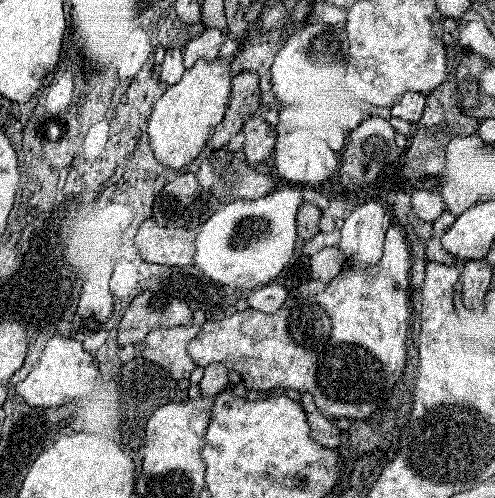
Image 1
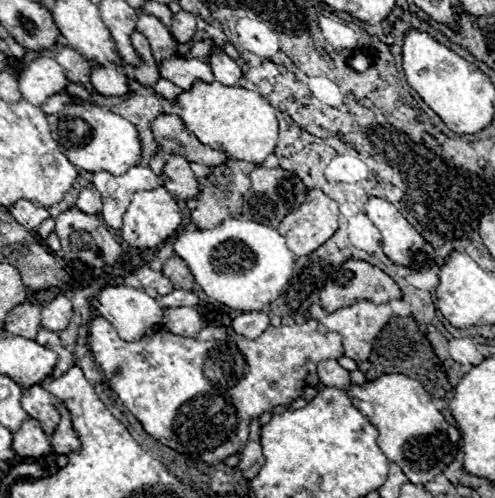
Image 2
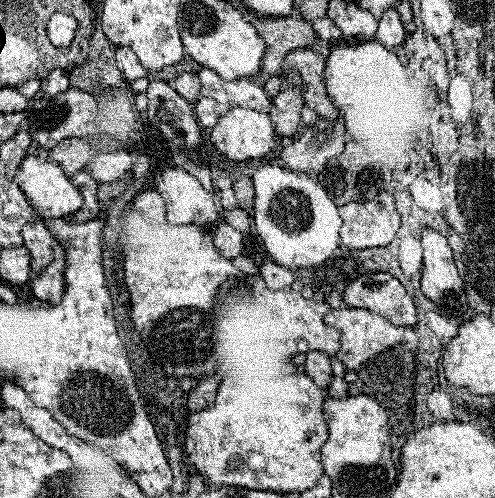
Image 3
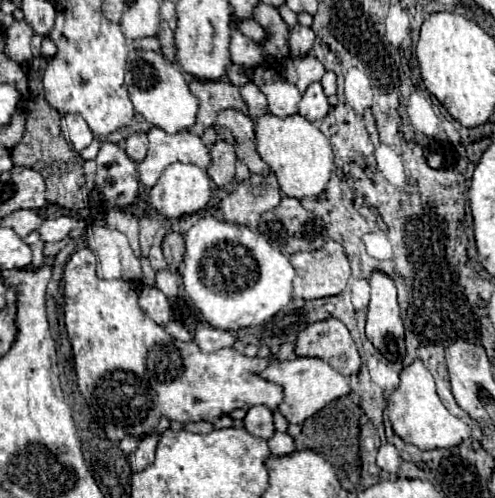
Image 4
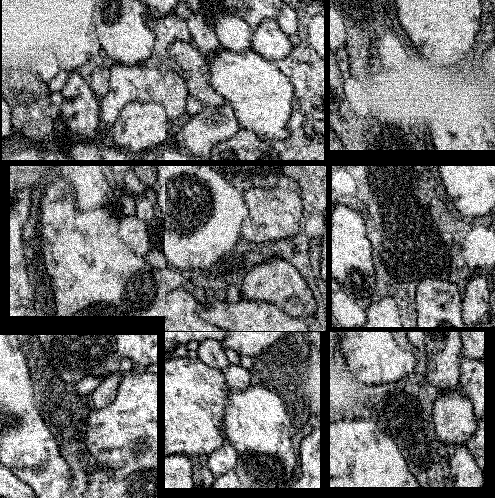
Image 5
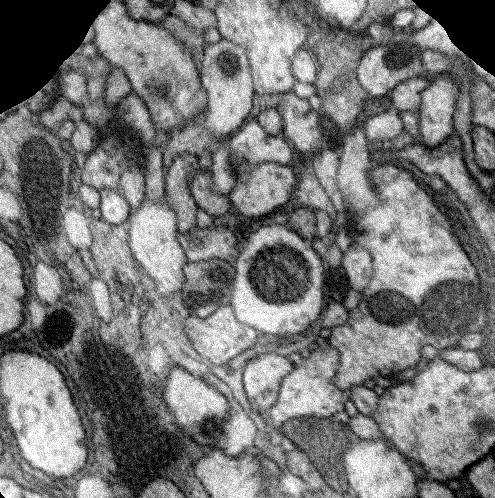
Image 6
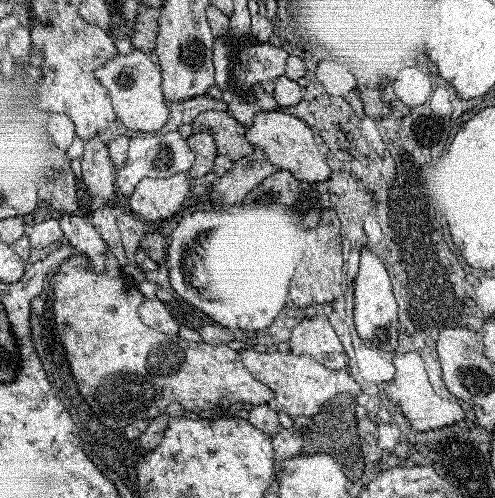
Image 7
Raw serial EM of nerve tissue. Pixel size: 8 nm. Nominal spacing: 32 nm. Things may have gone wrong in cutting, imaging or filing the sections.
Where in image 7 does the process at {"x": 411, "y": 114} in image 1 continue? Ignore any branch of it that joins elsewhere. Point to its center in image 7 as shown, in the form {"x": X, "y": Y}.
{"x": 60, "y": 130}

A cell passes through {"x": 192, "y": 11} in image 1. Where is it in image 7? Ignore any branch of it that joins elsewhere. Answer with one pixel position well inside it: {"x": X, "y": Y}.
{"x": 260, "y": 30}

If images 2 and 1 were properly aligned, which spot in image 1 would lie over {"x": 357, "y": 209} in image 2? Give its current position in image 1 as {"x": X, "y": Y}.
{"x": 117, "y": 256}

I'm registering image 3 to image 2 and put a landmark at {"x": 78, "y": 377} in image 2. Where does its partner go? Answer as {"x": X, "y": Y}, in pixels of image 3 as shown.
{"x": 93, "y": 234}

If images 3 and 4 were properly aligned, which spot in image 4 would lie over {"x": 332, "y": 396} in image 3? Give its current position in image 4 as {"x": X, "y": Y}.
{"x": 272, "y": 447}

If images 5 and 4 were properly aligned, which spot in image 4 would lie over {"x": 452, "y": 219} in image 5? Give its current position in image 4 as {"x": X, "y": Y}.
{"x": 479, "y": 280}

